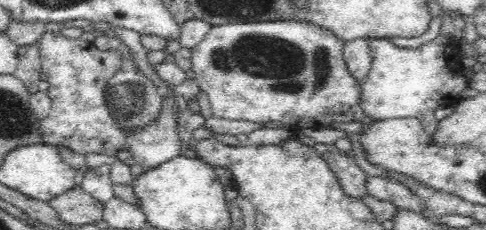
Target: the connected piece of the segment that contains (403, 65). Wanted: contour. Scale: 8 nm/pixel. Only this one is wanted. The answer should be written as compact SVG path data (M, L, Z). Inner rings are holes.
M439 32L429 42L417 48L399 47L389 38L370 40L372 67L360 81L361 106L366 116L376 121L417 119L427 135L432 135L438 120L435 110L457 103L461 92L468 88L461 66L459 41Z

